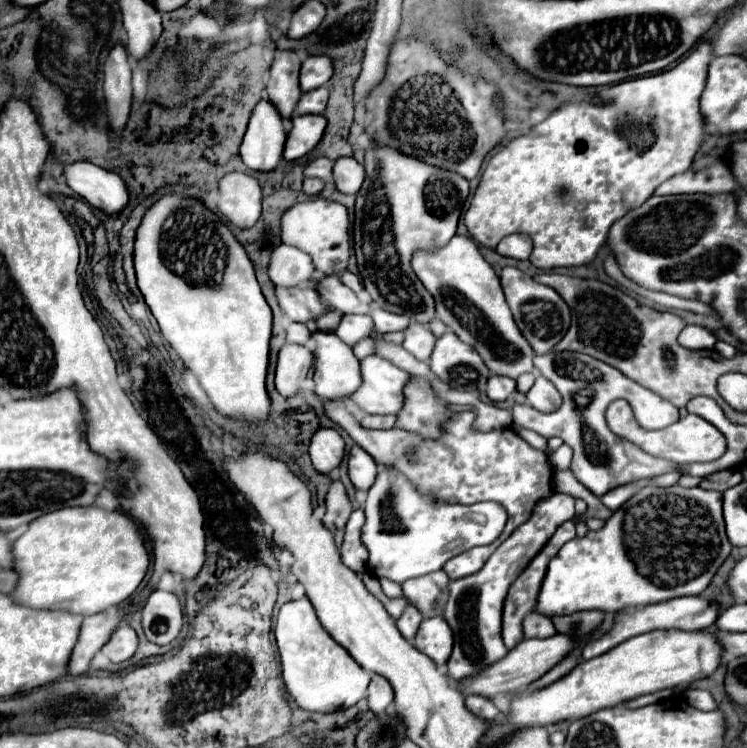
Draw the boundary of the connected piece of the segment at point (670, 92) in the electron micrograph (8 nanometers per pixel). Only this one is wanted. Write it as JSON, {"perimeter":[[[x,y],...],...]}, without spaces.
{"perimeter":[[[701,41],[675,69],[651,75],[649,79],[623,81],[601,91],[599,95],[611,99],[611,105],[591,105],[589,101],[563,105],[527,135],[513,139],[503,151],[493,155],[483,171],[471,205],[465,211],[469,235],[479,245],[497,247],[497,243],[511,233],[527,233],[533,239],[531,263],[535,267],[551,269],[591,263],[605,245],[607,233],[617,219],[637,209],[665,179],[691,167],[699,151],[699,141],[705,135],[699,97],[705,89],[711,59],[711,45]]]}

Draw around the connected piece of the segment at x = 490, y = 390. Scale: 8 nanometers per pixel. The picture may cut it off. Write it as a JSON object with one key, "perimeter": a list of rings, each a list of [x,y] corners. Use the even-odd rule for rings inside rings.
{"perimeter":[[[491,375],[487,381],[487,395],[493,401],[505,401],[515,393],[515,379],[511,377],[501,377],[501,375]]]}

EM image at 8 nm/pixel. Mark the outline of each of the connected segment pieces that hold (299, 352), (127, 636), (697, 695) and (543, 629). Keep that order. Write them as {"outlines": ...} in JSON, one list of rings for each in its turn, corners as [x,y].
{"outlines":[[[[283,345],[277,355],[275,389],[283,397],[293,397],[299,383],[307,377],[313,363],[313,353],[305,345]]],[[[121,625],[121,629],[117,629],[111,635],[109,643],[101,649],[101,653],[107,655],[113,663],[123,663],[135,655],[137,645],[139,645],[137,633],[129,625]]],[[[689,689],[685,693],[685,699],[687,699],[687,703],[691,703],[695,709],[701,709],[701,711],[717,709],[713,695],[709,691],[703,691],[703,689]]],[[[529,613],[525,619],[523,619],[523,633],[525,637],[551,637],[555,635],[555,627],[551,623],[549,617],[545,617],[543,613]]]]}

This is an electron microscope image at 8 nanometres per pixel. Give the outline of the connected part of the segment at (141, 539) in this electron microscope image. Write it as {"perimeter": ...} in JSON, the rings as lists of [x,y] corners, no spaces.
{"perimeter":[[[77,507],[77,509],[57,509],[39,517],[29,525],[29,529],[13,543],[15,569],[19,571],[19,589],[15,591],[15,601],[29,605],[33,609],[65,609],[79,615],[95,615],[109,607],[125,603],[141,585],[149,569],[149,551],[145,545],[145,535],[135,519],[121,511],[107,511],[101,507]]]}

